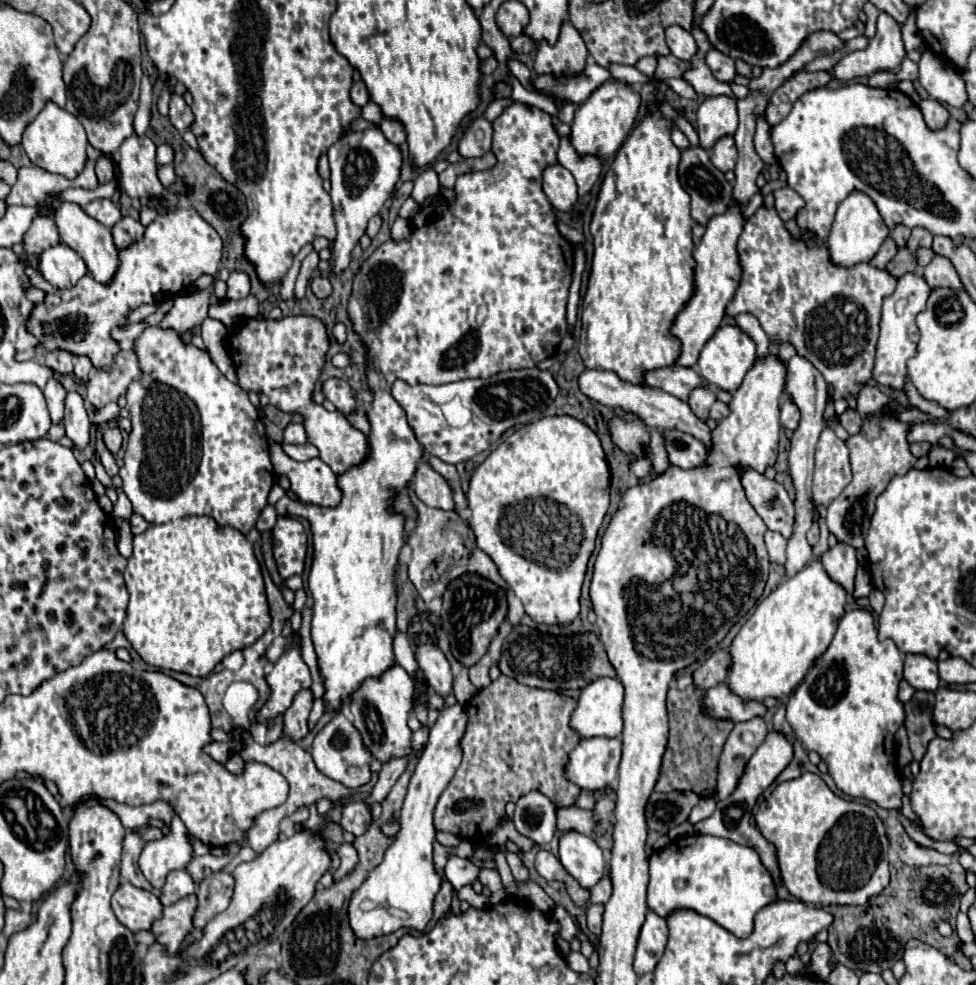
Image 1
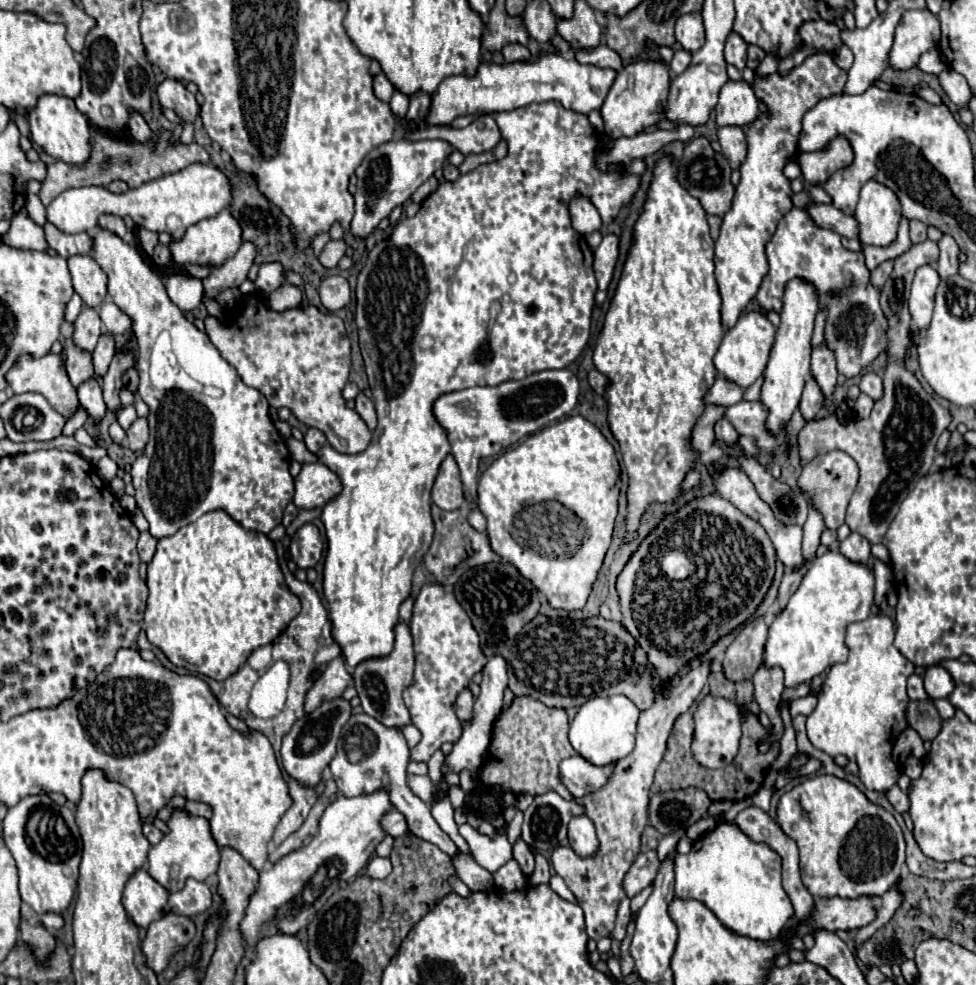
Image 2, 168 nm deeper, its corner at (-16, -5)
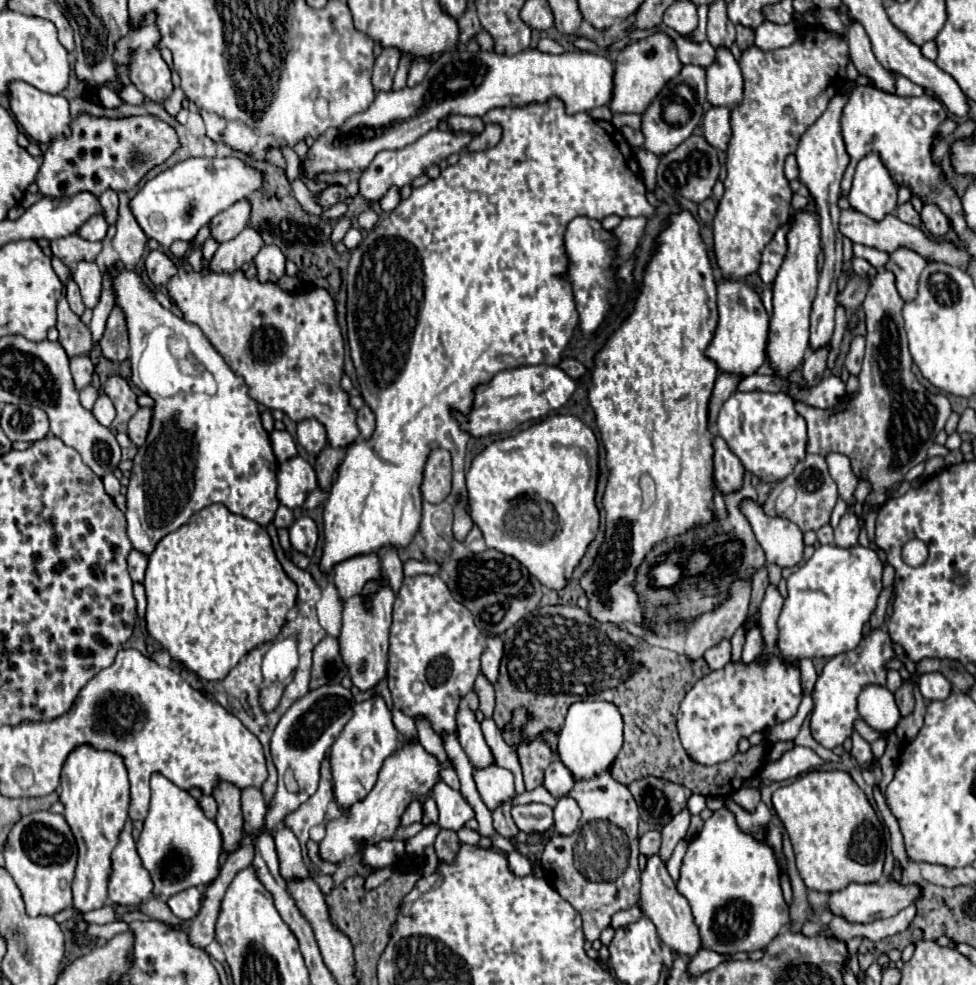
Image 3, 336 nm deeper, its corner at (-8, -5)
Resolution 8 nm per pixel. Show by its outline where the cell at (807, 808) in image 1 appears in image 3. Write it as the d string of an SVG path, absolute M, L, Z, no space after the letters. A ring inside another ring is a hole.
M806 772L772 794L772 806L794 848L798 872L808 890L838 892L848 884L882 880L884 826L864 792L846 772Z

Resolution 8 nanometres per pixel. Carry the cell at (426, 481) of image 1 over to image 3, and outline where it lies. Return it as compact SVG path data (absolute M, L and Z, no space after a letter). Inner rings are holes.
M432 450L424 468L422 498L430 504L444 502L452 492L452 460L448 450Z

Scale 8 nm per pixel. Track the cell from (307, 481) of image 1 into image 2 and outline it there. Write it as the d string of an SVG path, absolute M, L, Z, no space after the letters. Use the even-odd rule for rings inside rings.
M320 462L302 464L302 470L296 476L294 484L296 484L294 492L296 508L324 506L342 490L340 478Z

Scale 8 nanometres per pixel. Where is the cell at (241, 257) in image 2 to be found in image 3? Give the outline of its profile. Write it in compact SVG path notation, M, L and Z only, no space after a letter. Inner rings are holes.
M244 228L240 232L240 236L236 236L230 242L224 242L218 246L214 258L210 260L210 272L214 274L232 274L236 270L240 270L240 266L244 262L250 262L260 248L264 246L264 242L260 240L260 234L252 228Z

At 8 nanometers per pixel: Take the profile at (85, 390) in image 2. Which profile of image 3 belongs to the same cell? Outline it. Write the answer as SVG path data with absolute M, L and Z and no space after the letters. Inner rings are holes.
M78 356L76 360L70 360L70 370L72 378L76 384L76 390L82 390L92 384L92 374L94 374L94 364L86 356Z

